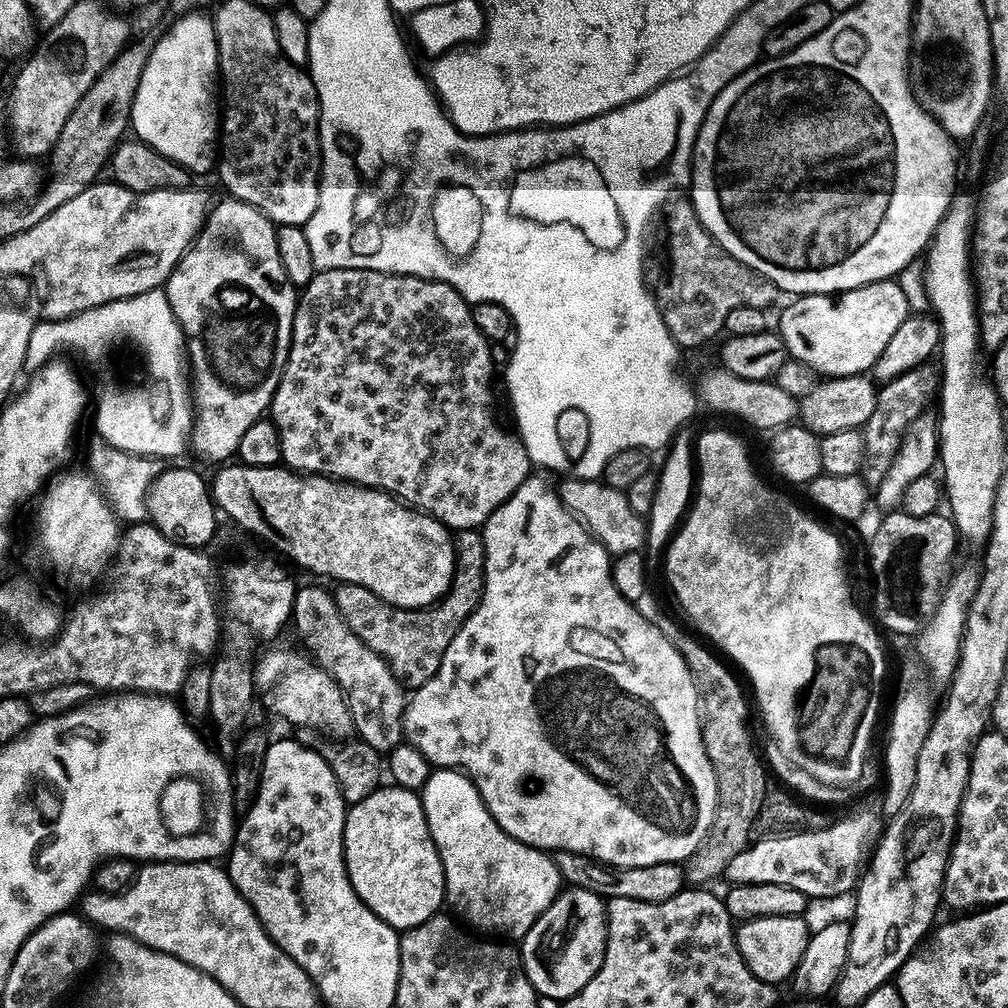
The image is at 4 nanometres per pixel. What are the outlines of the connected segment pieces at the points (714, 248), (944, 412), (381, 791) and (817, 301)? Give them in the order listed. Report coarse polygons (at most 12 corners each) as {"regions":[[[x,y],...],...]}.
{"regions":[[[691,199],[662,212],[654,295],[687,350],[778,289],[713,240]],[[964,216],[926,249],[944,355],[939,463],[950,519],[992,535],[1004,468],[996,389],[976,377],[978,300]],[[381,786],[347,809],[344,865],[391,928],[445,903],[424,804]],[[895,279],[796,296],[778,335],[824,378],[867,373],[910,315]]]}

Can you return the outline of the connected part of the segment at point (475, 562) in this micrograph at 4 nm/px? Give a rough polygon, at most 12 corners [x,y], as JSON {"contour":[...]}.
{"contour":[[455,537],[443,600],[395,608],[337,583],[350,630],[405,689],[430,682],[484,595],[484,538]]}

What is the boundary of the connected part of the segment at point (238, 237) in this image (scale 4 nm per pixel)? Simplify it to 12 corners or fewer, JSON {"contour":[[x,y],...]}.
{"contour":[[209,211],[166,281],[190,448],[231,461],[269,411],[297,289],[277,229]]}

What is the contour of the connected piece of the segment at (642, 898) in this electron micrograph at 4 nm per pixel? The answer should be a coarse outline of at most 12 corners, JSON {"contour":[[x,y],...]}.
{"contour":[[557,852],[563,883],[601,898],[666,902],[685,891],[676,862],[623,868]]}

